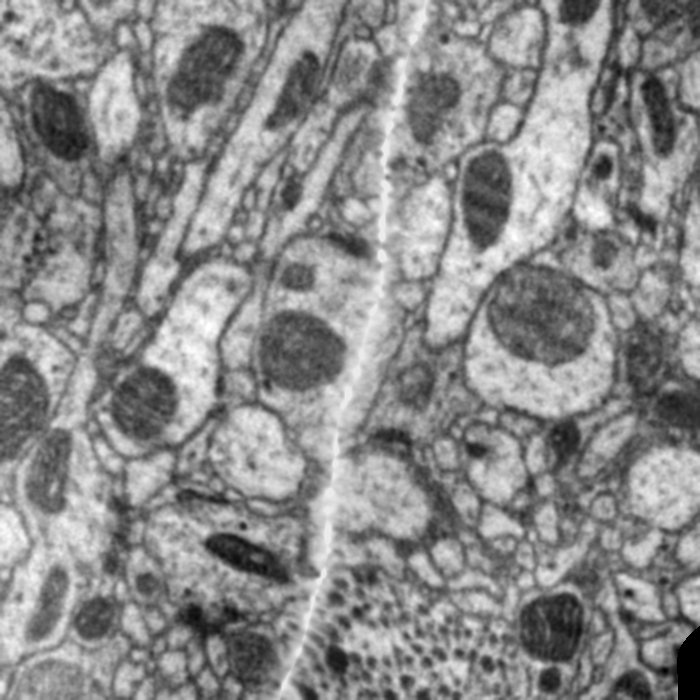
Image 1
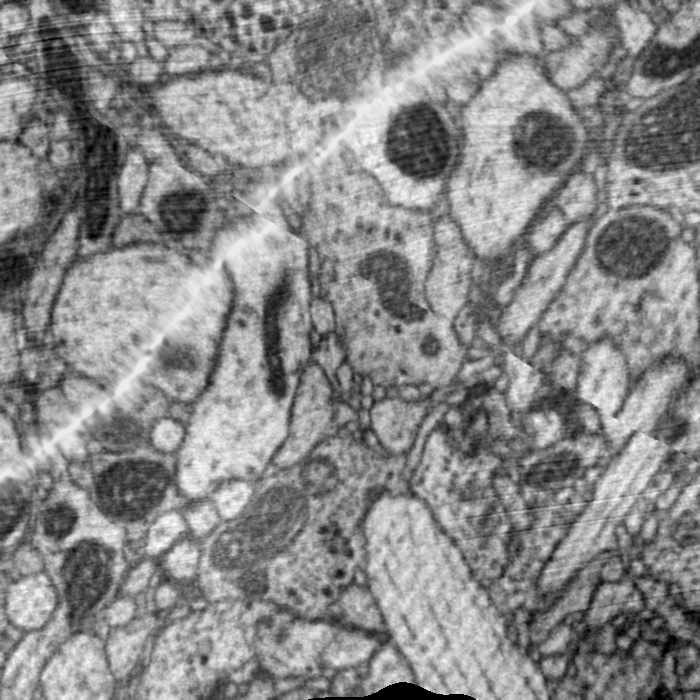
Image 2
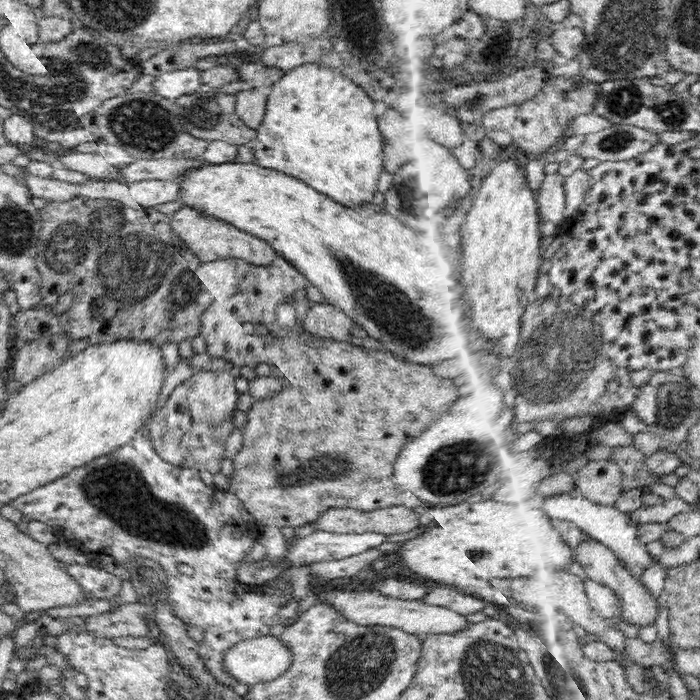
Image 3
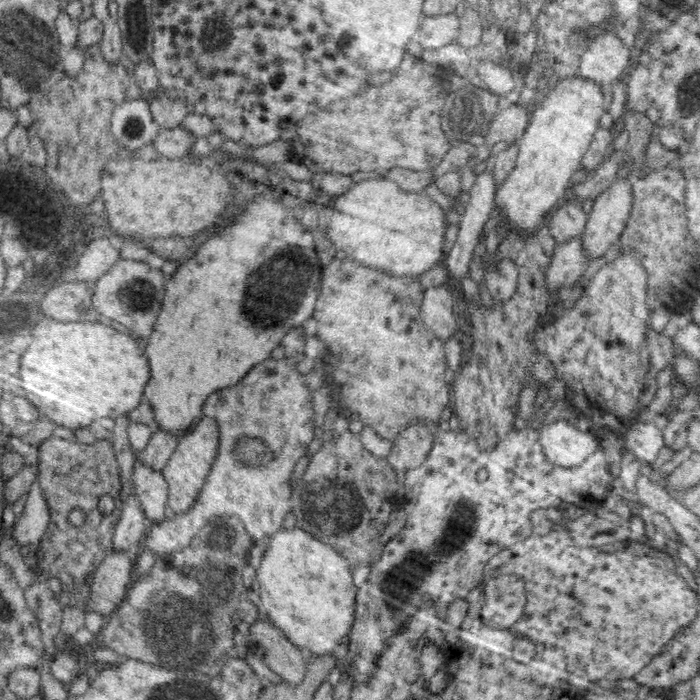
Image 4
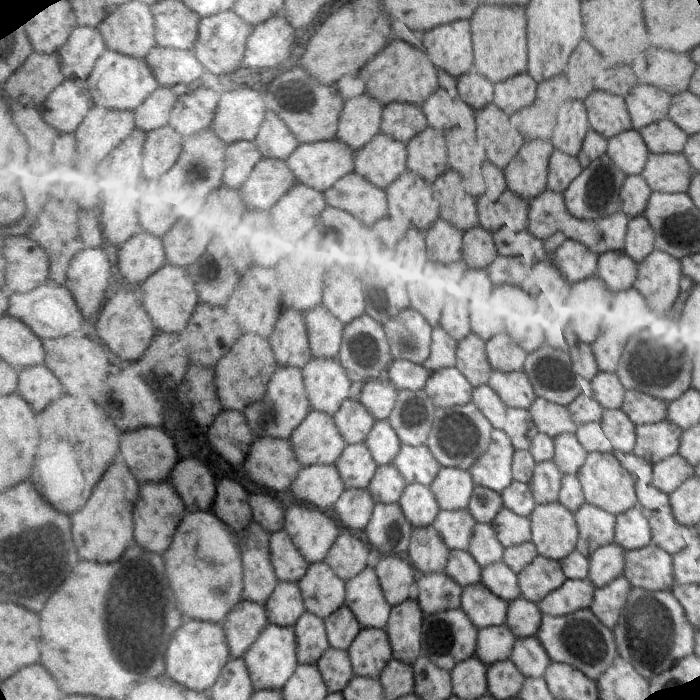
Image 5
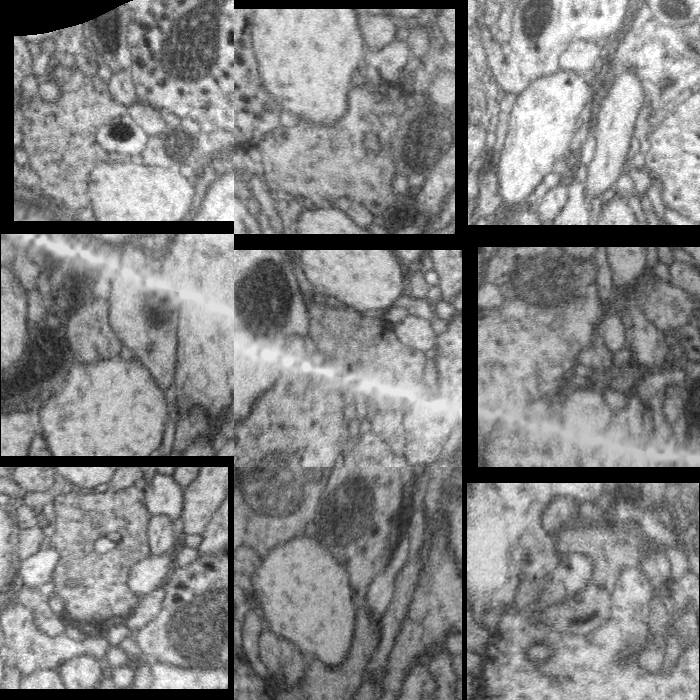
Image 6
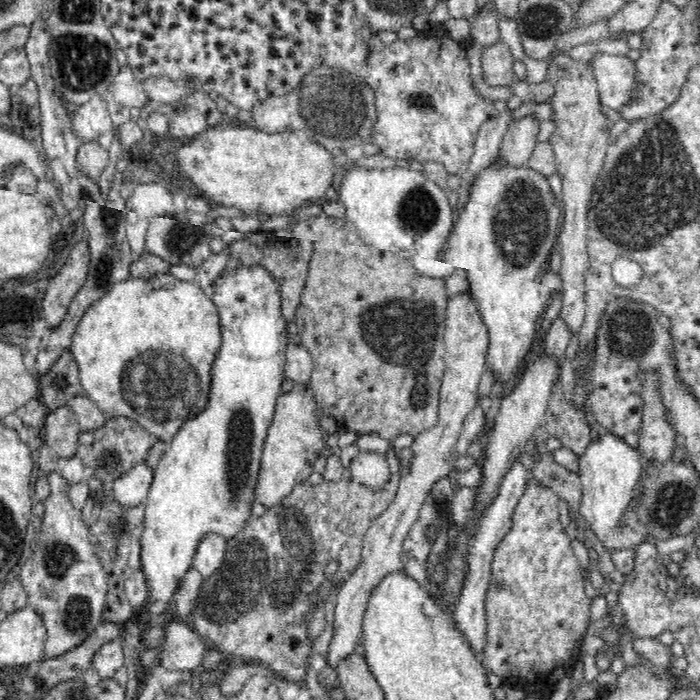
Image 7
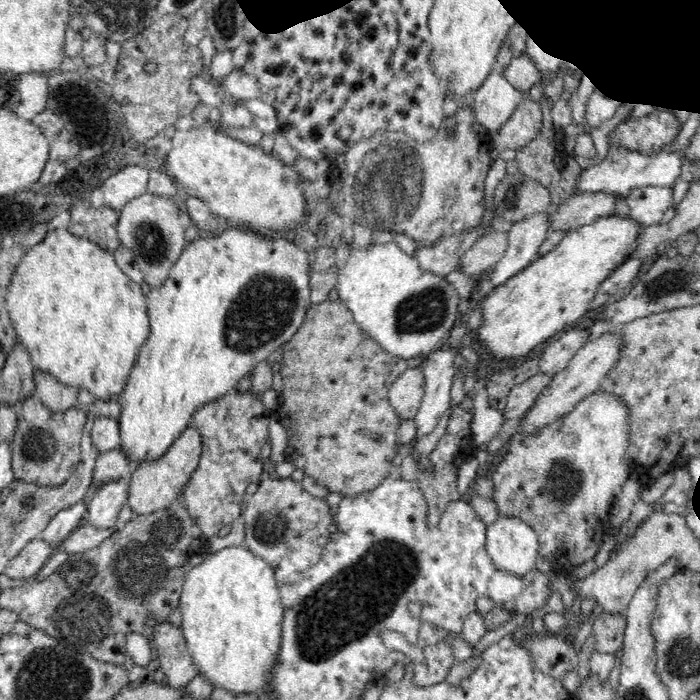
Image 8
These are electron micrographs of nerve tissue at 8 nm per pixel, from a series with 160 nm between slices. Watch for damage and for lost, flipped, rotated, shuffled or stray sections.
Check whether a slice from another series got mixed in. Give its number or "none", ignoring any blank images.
5

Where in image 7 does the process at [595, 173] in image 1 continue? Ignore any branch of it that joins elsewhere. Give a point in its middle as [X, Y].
[133, 489]

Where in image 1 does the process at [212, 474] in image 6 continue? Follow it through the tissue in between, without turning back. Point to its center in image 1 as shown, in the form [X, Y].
[416, 239]

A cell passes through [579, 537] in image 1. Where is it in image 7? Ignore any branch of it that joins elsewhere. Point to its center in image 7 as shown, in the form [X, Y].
[92, 121]

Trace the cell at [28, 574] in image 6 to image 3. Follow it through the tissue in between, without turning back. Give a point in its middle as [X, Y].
[181, 83]

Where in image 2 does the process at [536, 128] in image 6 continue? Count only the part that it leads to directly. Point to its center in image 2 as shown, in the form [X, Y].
[525, 136]

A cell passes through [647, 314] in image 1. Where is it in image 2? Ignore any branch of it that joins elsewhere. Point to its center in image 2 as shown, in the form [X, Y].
[52, 409]

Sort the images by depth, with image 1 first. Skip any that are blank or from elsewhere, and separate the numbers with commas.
1, 7, 2, 3, 8, 4, 6

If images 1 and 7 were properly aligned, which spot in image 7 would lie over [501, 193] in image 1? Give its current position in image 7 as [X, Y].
[220, 498]

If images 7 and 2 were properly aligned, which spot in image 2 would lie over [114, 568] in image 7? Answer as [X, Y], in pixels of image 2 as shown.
[127, 523]

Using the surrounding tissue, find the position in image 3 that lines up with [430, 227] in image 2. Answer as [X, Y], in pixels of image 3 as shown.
[401, 506]

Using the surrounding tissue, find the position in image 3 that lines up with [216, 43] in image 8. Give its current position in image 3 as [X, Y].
[610, 145]

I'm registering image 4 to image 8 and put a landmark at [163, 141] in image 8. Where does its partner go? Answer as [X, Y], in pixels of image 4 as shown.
[112, 198]

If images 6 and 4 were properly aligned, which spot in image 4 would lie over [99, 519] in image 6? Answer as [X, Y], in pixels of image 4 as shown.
[79, 479]

